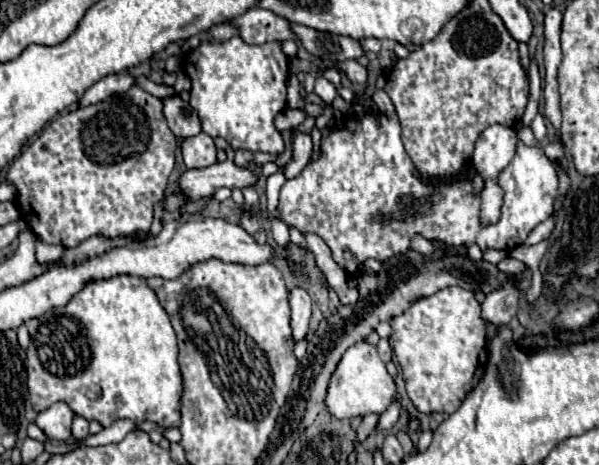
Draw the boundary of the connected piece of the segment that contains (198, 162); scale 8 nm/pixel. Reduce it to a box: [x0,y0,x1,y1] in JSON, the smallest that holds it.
[181,133,217,169]

